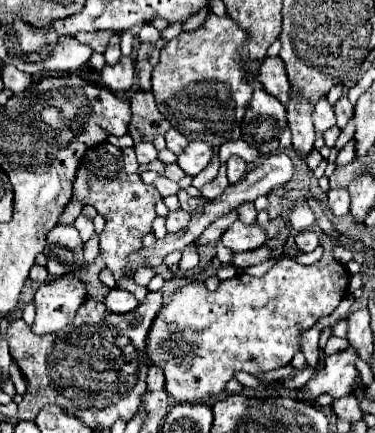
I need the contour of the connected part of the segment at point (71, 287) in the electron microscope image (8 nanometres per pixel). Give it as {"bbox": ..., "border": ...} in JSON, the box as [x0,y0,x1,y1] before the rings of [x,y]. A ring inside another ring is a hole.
{"bbox":[33,274,87,334],"border":[[[65,274],[39,286],[35,292],[37,316],[33,322],[33,332],[47,334],[61,330],[75,318],[75,312],[85,298],[87,286],[75,274]]]}

